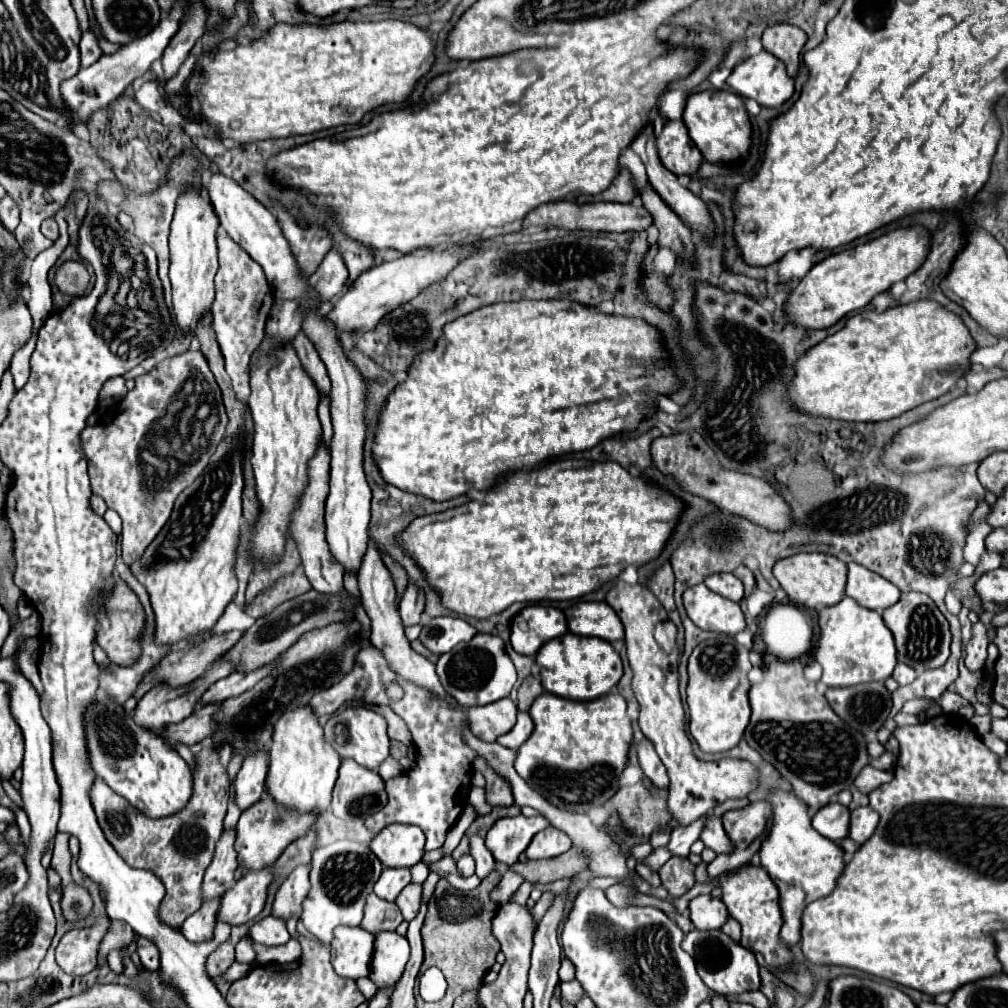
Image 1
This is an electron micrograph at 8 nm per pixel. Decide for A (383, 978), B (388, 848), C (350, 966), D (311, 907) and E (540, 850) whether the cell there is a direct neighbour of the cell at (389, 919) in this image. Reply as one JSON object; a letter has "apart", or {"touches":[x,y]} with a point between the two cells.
{"A":{"touches":[385,930]},"B":"apart","C":{"touches":[367,930]},"D":{"touches":[364,908]},"E":"apart"}

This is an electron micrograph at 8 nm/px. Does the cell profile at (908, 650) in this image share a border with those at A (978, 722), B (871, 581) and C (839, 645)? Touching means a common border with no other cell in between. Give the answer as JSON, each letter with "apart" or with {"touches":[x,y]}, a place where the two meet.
{"A":"apart","B":{"touches":[890,606]},"C":{"touches":[891,634]}}

